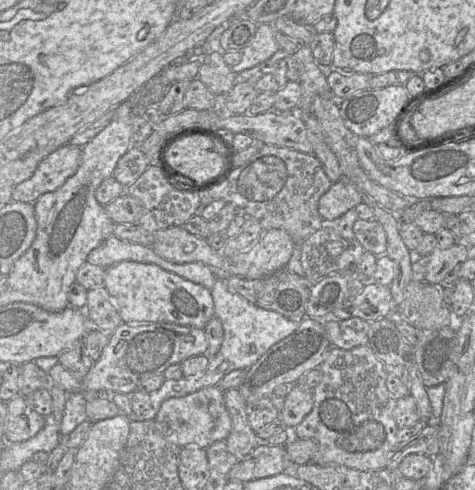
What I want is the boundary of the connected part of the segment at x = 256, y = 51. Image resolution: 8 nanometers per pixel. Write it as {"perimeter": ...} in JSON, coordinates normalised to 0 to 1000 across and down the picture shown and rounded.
{"perimeter":[[[543,49],[531,88],[507,102],[507,124],[486,143],[501,151],[566,120],[589,96],[579,80],[581,61],[568,49]]]}

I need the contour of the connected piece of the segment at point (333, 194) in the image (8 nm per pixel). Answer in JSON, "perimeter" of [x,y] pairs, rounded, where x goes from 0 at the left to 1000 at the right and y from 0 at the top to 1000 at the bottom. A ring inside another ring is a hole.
{"perimeter":[[[716,365],[674,404],[669,433],[684,449],[716,445],[762,412],[760,392],[731,365]]]}

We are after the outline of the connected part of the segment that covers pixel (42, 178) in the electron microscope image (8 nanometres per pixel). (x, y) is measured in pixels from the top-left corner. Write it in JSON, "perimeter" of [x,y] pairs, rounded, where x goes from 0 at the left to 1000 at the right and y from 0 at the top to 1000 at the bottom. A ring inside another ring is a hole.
{"perimeter":[[[141,292],[95,320],[65,363],[29,382],[25,410],[69,416],[91,396],[131,382],[166,343],[173,302]]]}

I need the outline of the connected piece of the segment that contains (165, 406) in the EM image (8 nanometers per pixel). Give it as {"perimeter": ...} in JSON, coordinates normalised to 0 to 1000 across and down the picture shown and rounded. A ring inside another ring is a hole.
{"perimeter":[[[438,788],[387,810],[347,816],[324,855],[347,896],[379,914],[419,910],[436,914],[476,894],[486,878],[486,853],[472,820],[472,798]]]}

